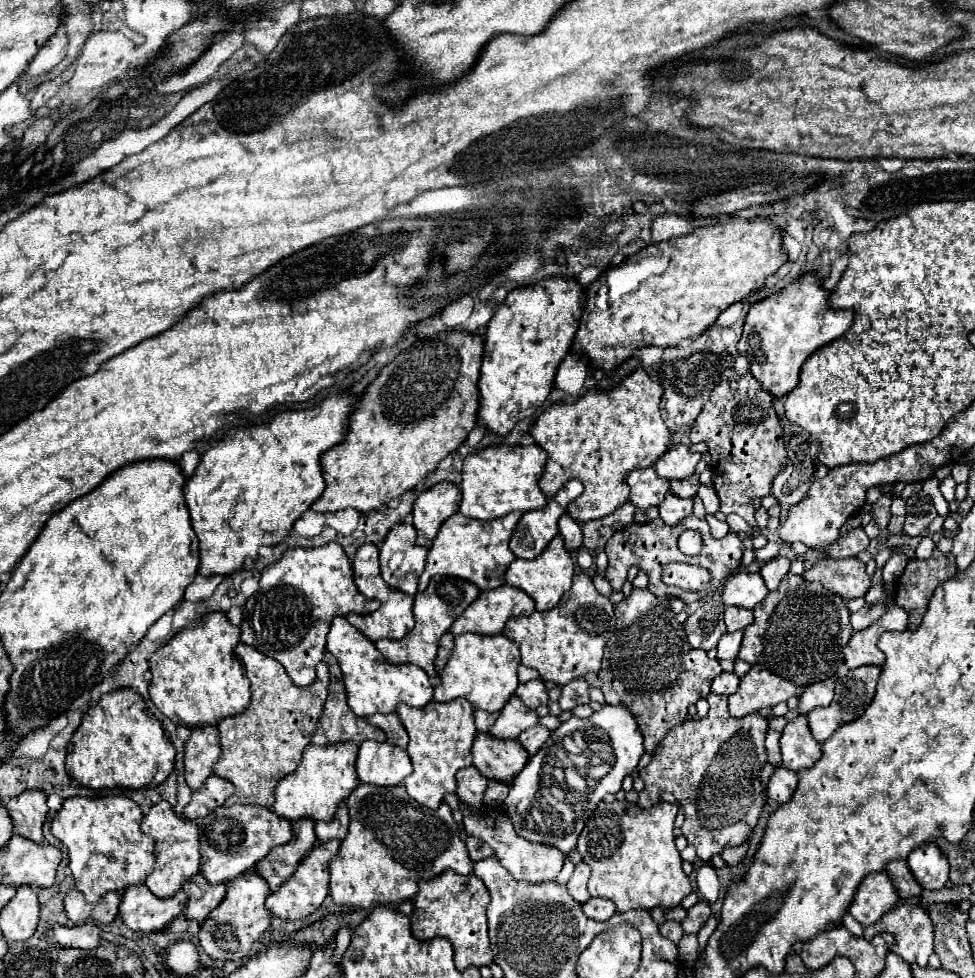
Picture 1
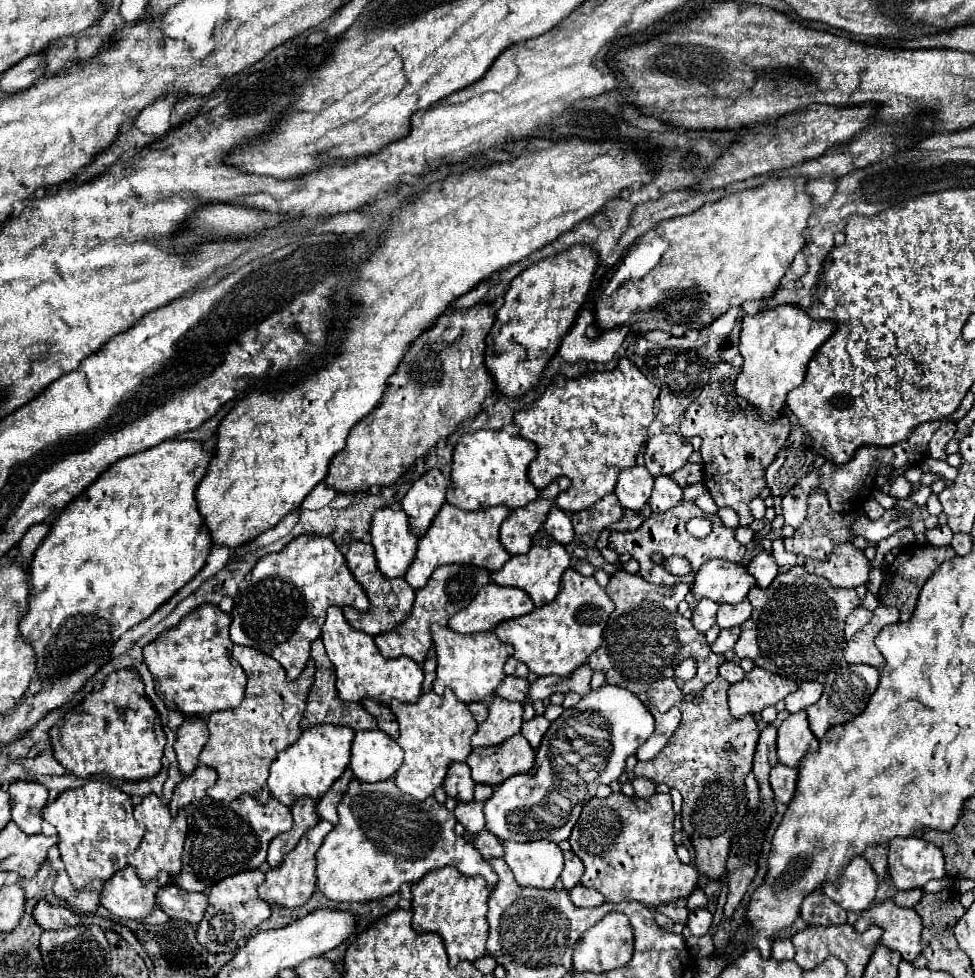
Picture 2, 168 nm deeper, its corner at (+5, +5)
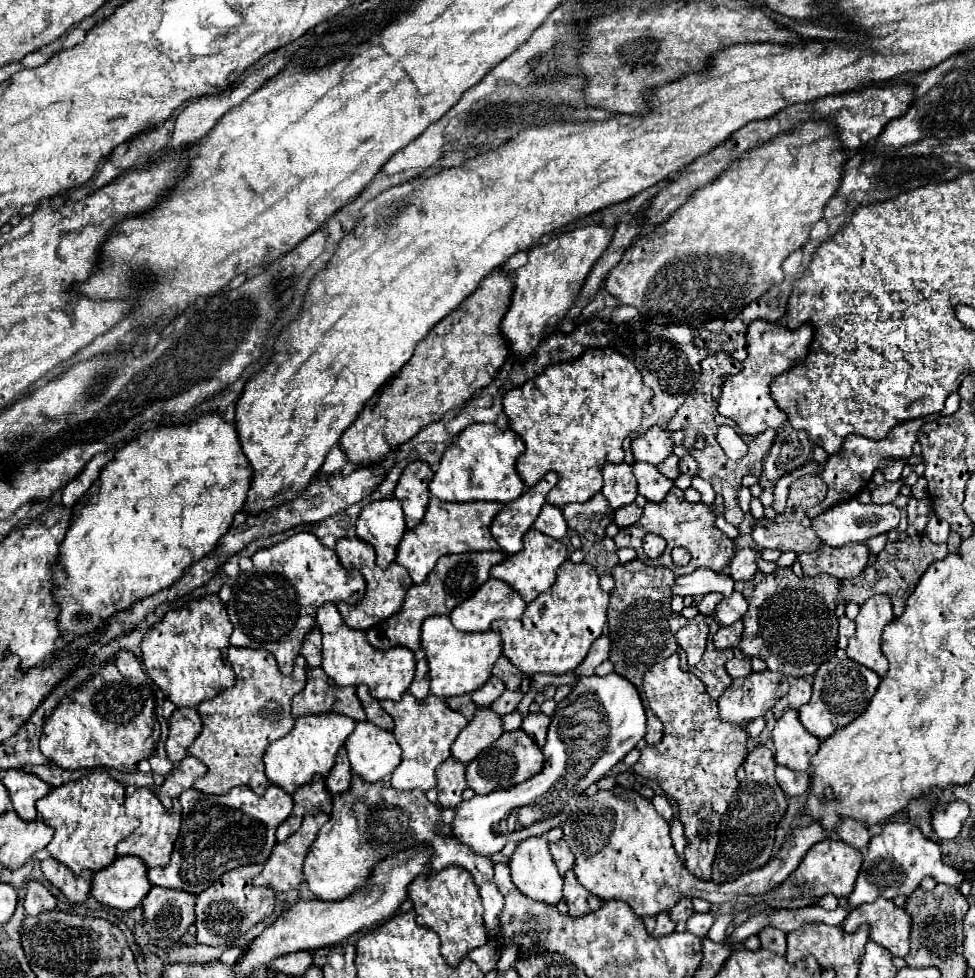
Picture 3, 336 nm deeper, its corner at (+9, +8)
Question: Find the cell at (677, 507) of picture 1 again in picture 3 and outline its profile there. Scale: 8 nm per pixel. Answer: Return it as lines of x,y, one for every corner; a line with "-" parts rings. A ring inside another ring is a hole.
635,462
633,464
635,478
639,482
639,494
645,496
649,502
661,502
665,494
673,488
673,482
667,480
655,466

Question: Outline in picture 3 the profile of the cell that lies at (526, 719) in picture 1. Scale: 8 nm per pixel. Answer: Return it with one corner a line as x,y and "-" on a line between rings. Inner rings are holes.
489,706
477,708
475,718
459,732
457,740
451,746
451,754
461,764
477,758
487,746
491,746
503,734
503,716
495,714

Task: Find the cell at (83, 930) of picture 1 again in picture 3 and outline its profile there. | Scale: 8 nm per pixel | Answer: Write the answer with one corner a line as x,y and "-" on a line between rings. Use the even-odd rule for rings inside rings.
29,882
23,906
27,916
37,916
41,912
57,910
57,898
41,882

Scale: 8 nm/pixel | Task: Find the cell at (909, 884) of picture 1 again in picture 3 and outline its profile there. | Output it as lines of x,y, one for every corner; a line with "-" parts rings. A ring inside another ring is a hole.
843,820
843,824
835,830
835,834
857,850
865,850
871,840
869,830
863,828
863,824
855,824
855,820

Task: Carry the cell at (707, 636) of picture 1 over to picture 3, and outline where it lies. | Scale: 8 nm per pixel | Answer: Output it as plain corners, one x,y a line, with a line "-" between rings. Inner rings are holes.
707,594
707,596
703,596
703,600
697,604
699,614
703,614
703,616
711,616
713,610
715,610
715,606
717,606
717,602
719,602
721,598
723,598
721,594

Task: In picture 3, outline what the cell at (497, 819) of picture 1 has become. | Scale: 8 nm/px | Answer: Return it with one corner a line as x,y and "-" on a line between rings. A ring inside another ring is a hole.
545,836
519,842
509,858
509,870
515,886
525,896
551,906
561,900
561,874
551,858

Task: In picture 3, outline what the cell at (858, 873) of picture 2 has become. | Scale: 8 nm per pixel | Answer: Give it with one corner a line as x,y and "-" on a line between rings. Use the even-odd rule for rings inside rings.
825,838
807,852
807,856
801,860
799,868
787,878
787,882
775,888
775,892
769,892
763,900
775,908
801,908
801,906
811,906
823,894
849,898
849,894
855,888
861,864
863,856
859,850
851,848
847,842
839,838

